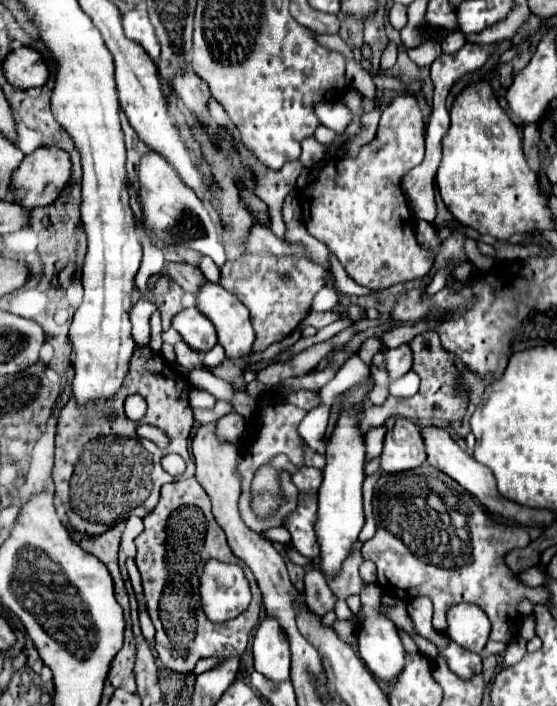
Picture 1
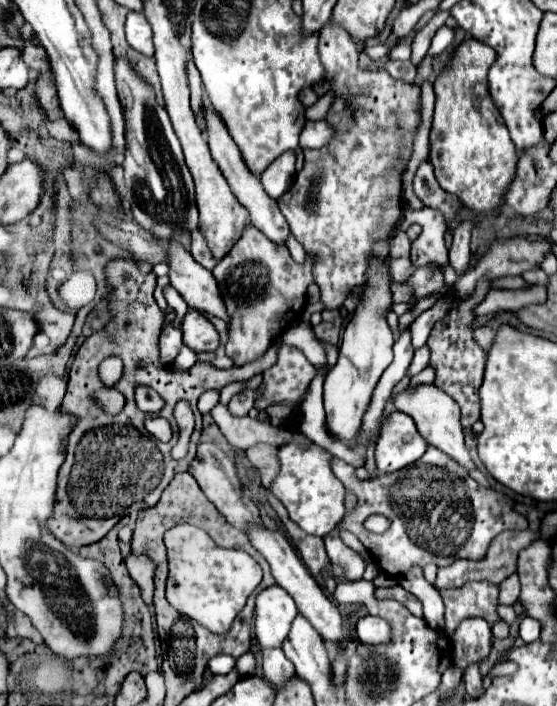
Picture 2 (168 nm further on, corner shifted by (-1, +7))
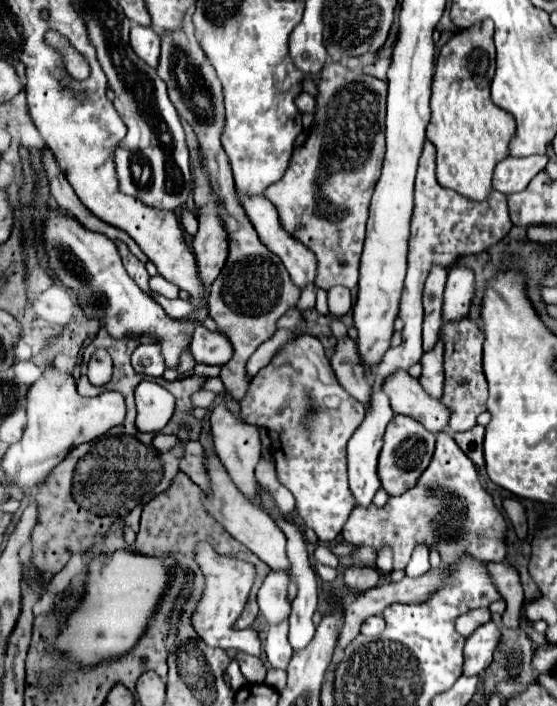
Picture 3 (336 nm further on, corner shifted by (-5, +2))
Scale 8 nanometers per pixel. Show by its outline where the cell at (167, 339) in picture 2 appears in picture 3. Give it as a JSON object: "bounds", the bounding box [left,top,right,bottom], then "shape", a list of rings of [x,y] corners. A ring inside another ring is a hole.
{"bounds":[131,343,165,377],"shape":[[[141,343],[133,357],[131,357],[133,369],[141,375],[151,375],[151,377],[161,377],[165,371],[165,357],[161,353],[159,343]]]}

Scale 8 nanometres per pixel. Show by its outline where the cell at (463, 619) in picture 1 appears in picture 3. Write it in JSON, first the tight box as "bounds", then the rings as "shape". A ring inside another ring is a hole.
{"bounds":[463,621,501,675],"shape":[[[493,621],[481,625],[467,637],[463,675],[481,675],[491,665],[493,651],[499,643],[499,637],[501,631]]]}

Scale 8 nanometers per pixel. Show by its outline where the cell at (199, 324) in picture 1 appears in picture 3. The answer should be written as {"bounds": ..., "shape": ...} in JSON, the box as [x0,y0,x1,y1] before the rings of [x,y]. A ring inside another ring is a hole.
{"bounds":[189,325,233,365],"shape":[[[203,325],[195,327],[189,351],[197,363],[205,365],[225,365],[229,357],[233,357],[233,347],[227,337],[223,337],[219,331],[209,331]]]}

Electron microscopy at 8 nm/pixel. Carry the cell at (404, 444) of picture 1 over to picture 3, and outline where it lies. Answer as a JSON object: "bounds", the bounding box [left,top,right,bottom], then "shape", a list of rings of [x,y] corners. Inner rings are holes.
{"bounds":[379,415,435,495],"shape":[[[395,415],[391,419],[391,423],[387,425],[387,431],[383,437],[383,449],[379,455],[381,487],[389,495],[399,495],[399,493],[405,493],[407,489],[411,489],[411,485],[415,485],[415,481],[423,473],[423,469],[427,469],[427,465],[433,457],[433,449],[435,449],[433,433],[427,433],[427,429],[423,429],[423,425],[419,425],[419,421],[415,421],[411,417]]]}

